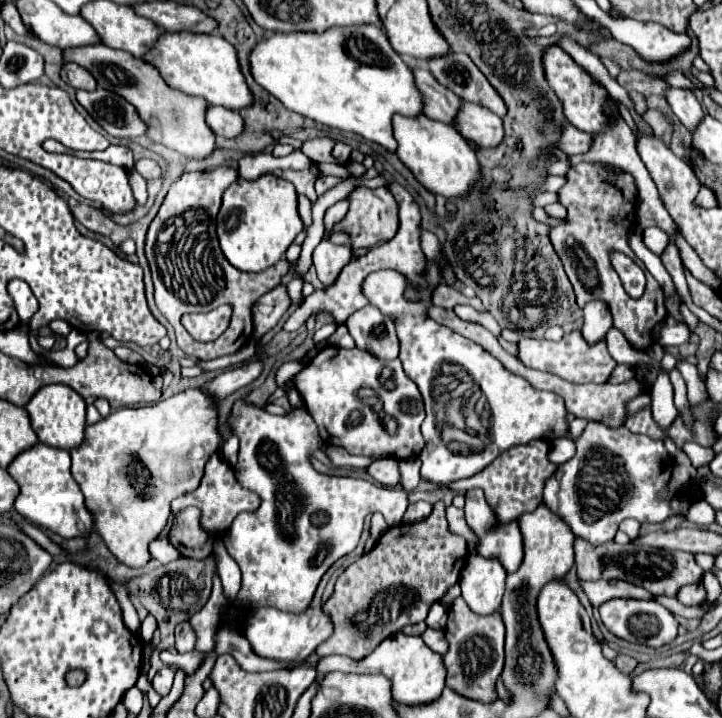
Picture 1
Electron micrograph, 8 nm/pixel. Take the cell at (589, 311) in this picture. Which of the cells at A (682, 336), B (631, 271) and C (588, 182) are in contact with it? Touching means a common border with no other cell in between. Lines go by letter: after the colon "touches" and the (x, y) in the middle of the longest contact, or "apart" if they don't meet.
A: apart
B: apart
C: touches (606, 303)

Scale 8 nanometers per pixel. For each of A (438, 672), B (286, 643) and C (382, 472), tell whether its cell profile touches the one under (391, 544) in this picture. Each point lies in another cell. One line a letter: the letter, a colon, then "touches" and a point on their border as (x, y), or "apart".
A: touches (365, 655)
B: touches (332, 628)
C: apart

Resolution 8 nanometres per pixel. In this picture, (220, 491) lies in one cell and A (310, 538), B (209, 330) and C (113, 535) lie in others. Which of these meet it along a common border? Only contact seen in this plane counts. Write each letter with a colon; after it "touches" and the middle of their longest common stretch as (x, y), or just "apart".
A: touches (243, 512)
B: apart
C: touches (198, 484)

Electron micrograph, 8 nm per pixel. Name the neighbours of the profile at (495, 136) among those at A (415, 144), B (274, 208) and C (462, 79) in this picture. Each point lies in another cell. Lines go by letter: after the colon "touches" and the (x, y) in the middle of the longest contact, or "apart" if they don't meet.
A: touches (464, 136)
B: apart
C: touches (484, 107)

